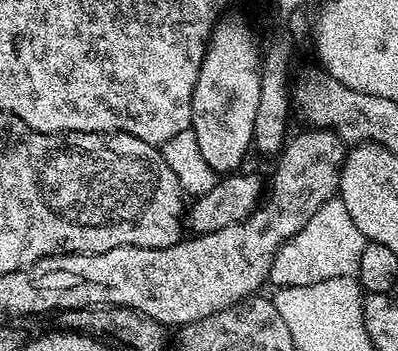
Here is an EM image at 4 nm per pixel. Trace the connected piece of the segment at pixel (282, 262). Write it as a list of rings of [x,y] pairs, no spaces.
[[[337,197],[329,200],[317,213],[313,213],[313,221],[301,229],[301,233],[293,236],[282,249],[276,253],[275,260],[271,266],[269,283],[275,289],[306,289],[318,283],[331,283],[335,279],[345,279],[356,274],[361,253],[365,246],[363,234],[357,225],[353,225],[353,219],[349,217],[349,211]]]

